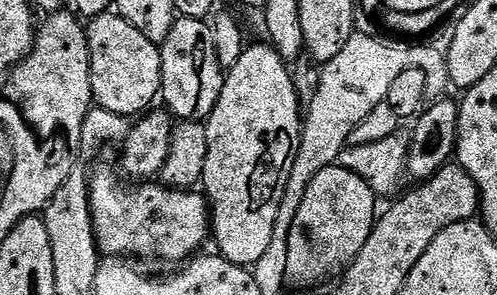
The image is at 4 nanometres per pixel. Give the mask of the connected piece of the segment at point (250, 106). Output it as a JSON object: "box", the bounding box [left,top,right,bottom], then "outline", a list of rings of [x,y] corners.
{"box":[201,43,304,267],"outline":[[[269,43],[247,44],[230,69],[225,70],[220,99],[204,124],[208,131],[208,159],[204,161],[201,188],[212,214],[212,237],[218,240],[217,252],[226,260],[252,267],[272,243],[272,227],[276,227],[276,211],[284,199],[289,167],[302,145],[304,109],[298,102],[291,77],[291,66]]]}

